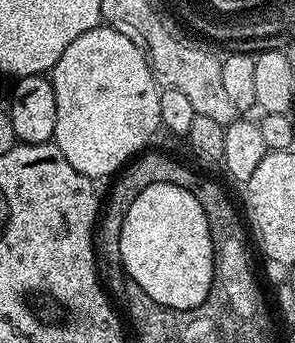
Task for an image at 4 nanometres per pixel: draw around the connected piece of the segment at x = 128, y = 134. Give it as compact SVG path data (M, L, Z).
M98 26L87 30L87 34L79 34L79 38L75 38L75 42L71 42L67 50L63 50L63 58L59 58L59 62L51 69L51 79L55 90L53 140L59 146L59 150L63 150L67 162L71 162L71 166L75 166L75 170L79 170L85 176L112 177L120 173L161 128L161 88L149 68L149 60L140 44L131 42L127 34L119 34L119 30L112 26Z

